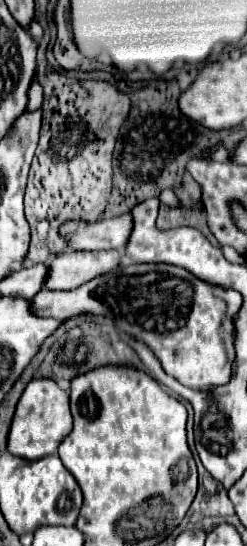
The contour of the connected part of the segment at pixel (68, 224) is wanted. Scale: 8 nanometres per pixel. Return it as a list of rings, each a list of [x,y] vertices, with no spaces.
[[[130,213],[98,221],[64,221],[60,225],[60,237],[64,237],[66,243],[76,251],[100,251],[100,249],[124,251],[130,231],[132,231]]]

